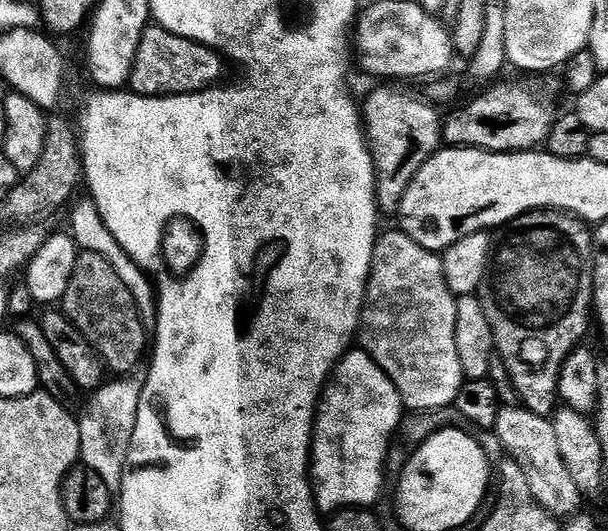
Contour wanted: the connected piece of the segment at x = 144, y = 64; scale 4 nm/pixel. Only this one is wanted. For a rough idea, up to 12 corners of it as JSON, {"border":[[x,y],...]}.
{"border":[[160,24],[140,41],[130,86],[146,98],[199,94],[221,51]]}

